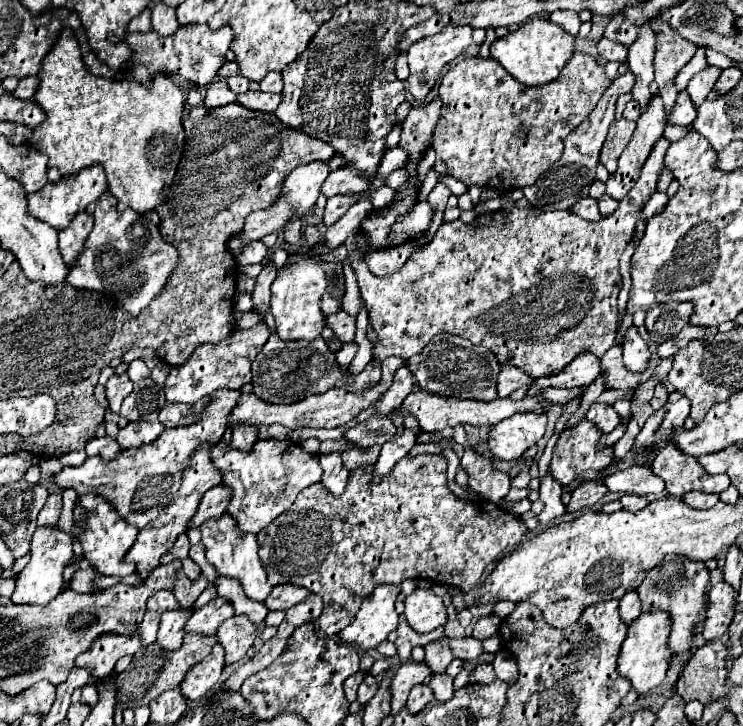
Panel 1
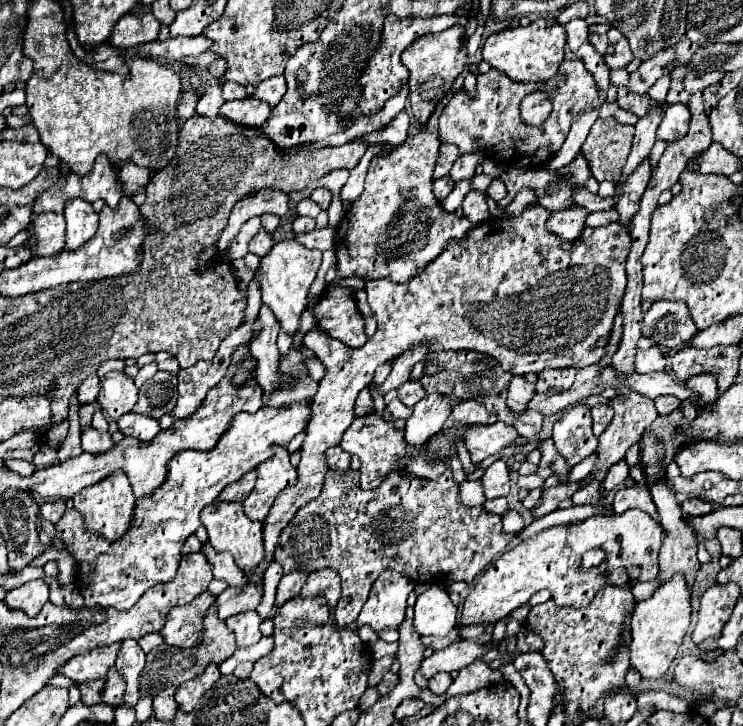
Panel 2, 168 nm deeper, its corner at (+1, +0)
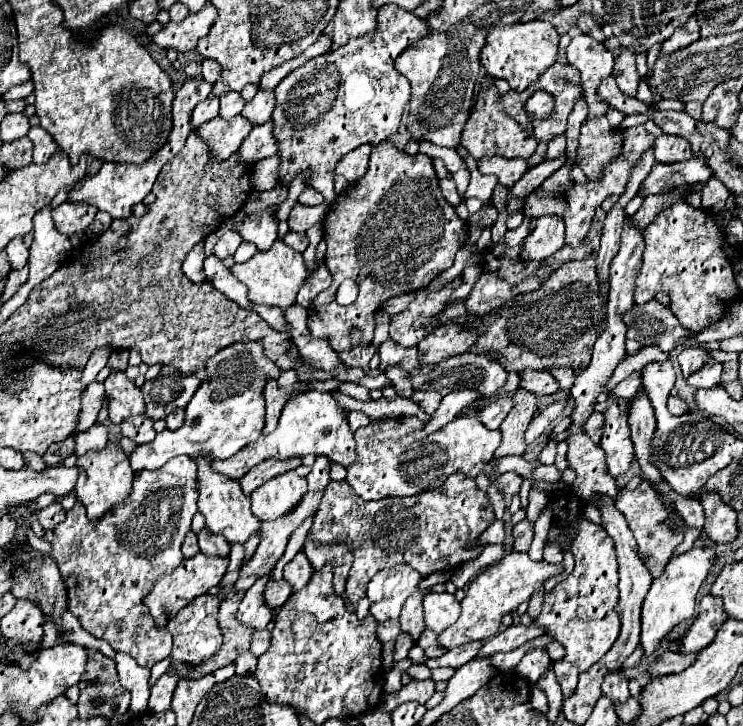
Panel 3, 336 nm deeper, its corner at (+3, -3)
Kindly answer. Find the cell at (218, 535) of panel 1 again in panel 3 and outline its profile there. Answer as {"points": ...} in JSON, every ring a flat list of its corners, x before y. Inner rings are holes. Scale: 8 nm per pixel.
{"points":[[199,455,199,457,195,457,195,463,199,467,199,473,197,473,199,513,205,517,209,529,217,535,223,535,229,543,245,543,249,539,249,535,253,535,261,527,261,521,257,521,255,515,251,513,251,499,249,499,249,495,243,493,241,481,213,471,213,467,211,467,213,457]]}

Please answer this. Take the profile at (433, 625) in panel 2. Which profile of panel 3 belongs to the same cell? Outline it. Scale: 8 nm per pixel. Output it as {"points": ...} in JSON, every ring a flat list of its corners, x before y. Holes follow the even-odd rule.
{"points":[[429,593,423,601,423,611,427,629,441,633,459,619,461,605,451,593]]}

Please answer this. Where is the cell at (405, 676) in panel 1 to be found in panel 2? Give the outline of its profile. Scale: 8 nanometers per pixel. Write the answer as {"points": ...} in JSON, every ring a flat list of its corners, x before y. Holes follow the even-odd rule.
{"points":[[461,640,457,644,451,644,449,648,437,650,431,656,423,658,423,662,419,666,419,672,421,672,421,676,425,680,429,680,437,672,461,670,461,668,469,666,471,662,475,662,477,658,481,658,485,648,487,648,487,644,479,644,479,642,471,642,471,640]]}

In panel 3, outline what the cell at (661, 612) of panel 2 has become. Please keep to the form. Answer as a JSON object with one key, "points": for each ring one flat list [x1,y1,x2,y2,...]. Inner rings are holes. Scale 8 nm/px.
{"points":[[707,545,693,547,681,555,671,557,671,561,667,563,661,577,653,579,653,585,649,589,649,595,647,595,647,599,643,603,643,611,641,611,641,623,643,623,641,625,641,643,643,643,645,655,653,655,653,651,657,649,661,639,675,625,679,625,683,619,693,617,697,591,699,591,701,583,707,579,711,567,715,565,715,557,717,557,715,551]]}

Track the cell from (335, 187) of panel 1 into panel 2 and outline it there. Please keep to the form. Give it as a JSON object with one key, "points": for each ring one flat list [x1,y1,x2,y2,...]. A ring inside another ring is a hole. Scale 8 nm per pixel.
{"points":[[317,188,317,190,313,190,313,194,311,194,311,200,315,200,323,210,327,210,331,198,333,198,333,192,327,190,327,188]]}

